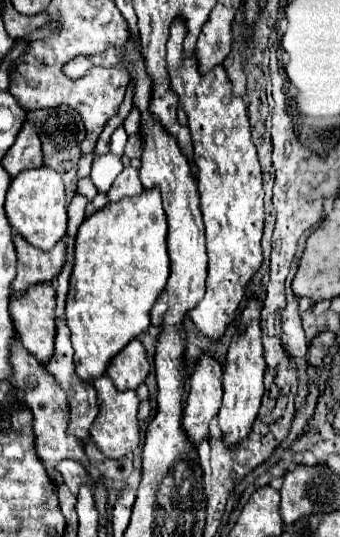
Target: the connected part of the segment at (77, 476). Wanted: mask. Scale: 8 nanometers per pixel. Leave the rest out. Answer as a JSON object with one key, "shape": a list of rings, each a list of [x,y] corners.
{"shape":[[[62,460],[56,470],[64,476],[64,484],[70,488],[72,494],[78,494],[80,484],[90,484],[90,486],[94,488],[94,484],[92,484],[88,472],[84,470],[84,466],[80,466],[80,464],[74,462],[74,460]]]}

